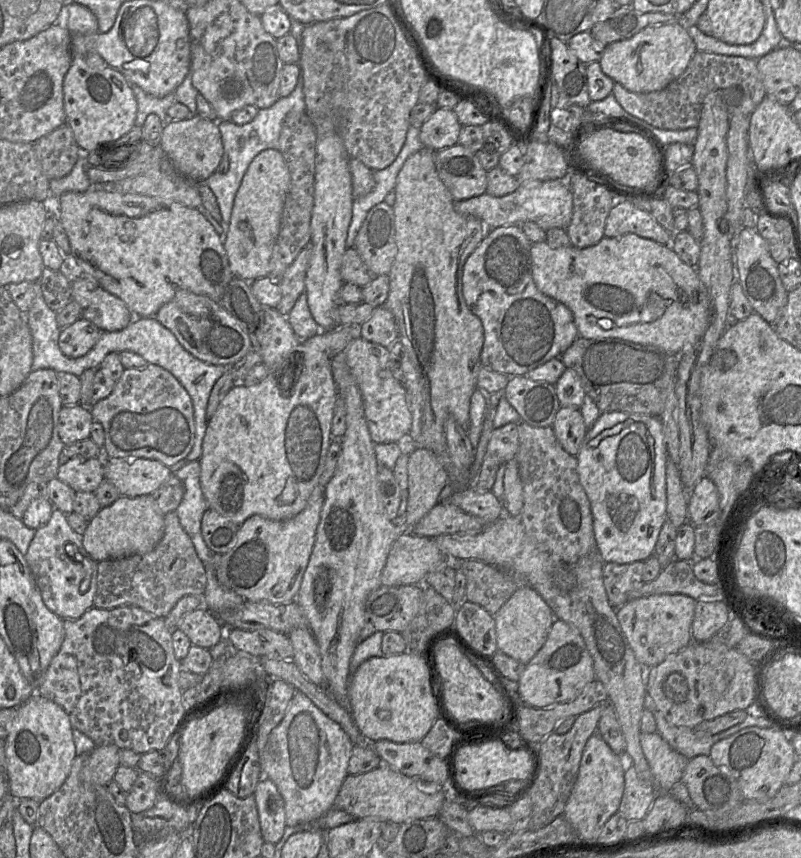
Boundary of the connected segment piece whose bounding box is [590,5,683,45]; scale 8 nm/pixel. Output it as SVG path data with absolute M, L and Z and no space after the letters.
M632 5L616 6L605 19L595 23L590 29L591 36L604 45L626 40L649 25L671 24L681 21L683 14L662 12L642 13Z

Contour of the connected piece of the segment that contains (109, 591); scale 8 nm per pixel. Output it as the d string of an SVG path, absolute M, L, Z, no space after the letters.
M171 511L164 515L164 533L153 550L97 563L97 589L93 606L99 609L136 606L156 617L165 618L184 596L202 597L206 584L205 567L177 514Z

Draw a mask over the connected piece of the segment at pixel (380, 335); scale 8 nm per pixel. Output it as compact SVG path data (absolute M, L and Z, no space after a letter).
M386 305L374 308L369 319L360 326L365 340L390 348L399 339L399 331L392 312Z

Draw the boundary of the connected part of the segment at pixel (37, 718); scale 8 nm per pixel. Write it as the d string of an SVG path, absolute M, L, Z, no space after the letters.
M39 693L33 694L18 706L17 716L5 738L10 796L16 801L33 799L41 802L62 786L76 757L72 729L66 711Z

